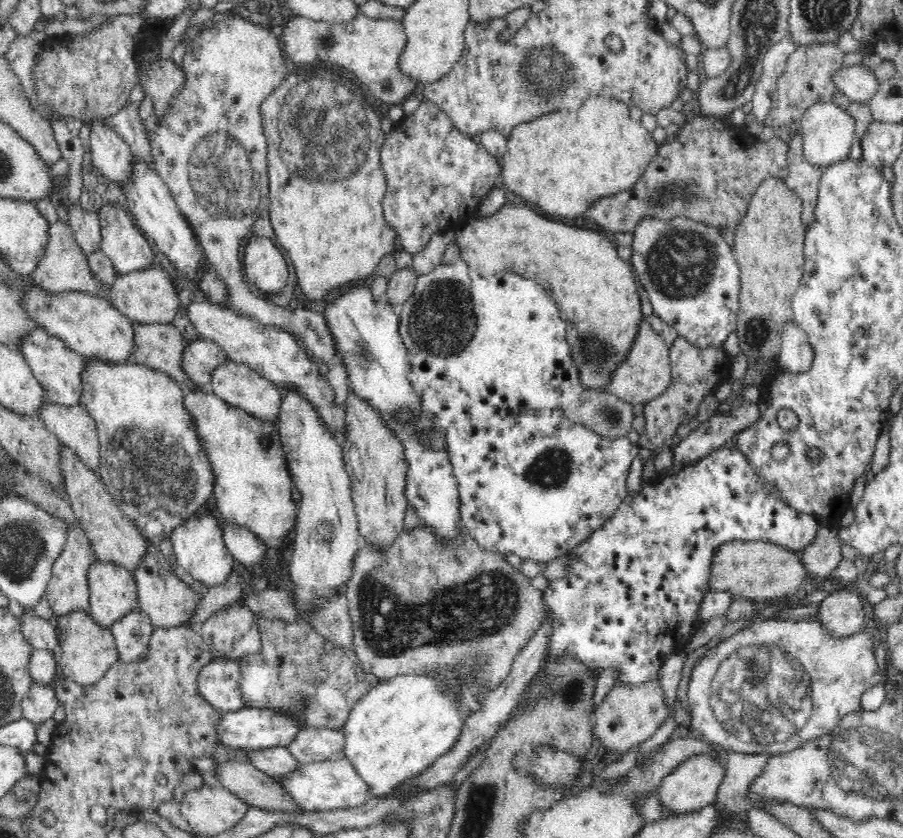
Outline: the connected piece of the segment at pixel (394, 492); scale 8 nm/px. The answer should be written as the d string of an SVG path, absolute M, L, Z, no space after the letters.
M349 391L345 401L347 437L341 442L341 452L348 476L352 481L352 498L355 506L362 543L380 548L381 552L403 531L404 513L408 510L405 498L405 449L397 434L381 420L381 413Z

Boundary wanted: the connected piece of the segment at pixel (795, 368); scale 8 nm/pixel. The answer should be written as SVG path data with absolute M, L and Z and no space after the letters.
M791 321L784 328L781 341L780 358L778 358L780 370L790 374L808 371L816 356L813 354L806 332Z

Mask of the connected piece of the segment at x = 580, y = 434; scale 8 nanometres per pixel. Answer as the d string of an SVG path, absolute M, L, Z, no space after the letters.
M525 410L506 418L496 414L482 418L468 415L464 419L449 424L445 431L447 432L449 460L459 484L460 521L464 523L466 534L470 535L476 541L476 544L486 550L505 556L512 552L521 559L530 558L530 560L541 565L568 554L569 550L584 542L589 535L596 532L618 510L621 502L625 499L630 467L639 453L639 448L627 437L604 438L584 425L580 425L580 423L570 422L560 410Z

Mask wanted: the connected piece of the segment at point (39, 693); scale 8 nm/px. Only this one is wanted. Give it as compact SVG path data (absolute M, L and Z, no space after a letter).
M34 682L31 683L29 693L24 695L21 702L23 718L37 726L54 716L56 706L58 706L58 699L54 688Z

